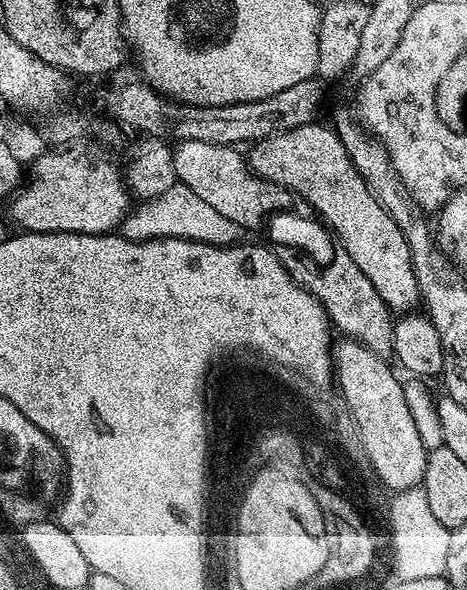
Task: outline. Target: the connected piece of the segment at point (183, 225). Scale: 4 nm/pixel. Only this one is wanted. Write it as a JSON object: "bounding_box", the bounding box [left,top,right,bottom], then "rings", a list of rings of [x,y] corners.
{"bounding_box":[119,183,242,245],"rings":[[[179,183],[172,185],[168,191],[162,191],[153,201],[140,201],[137,209],[129,212],[128,216],[120,222],[119,232],[126,238],[135,241],[149,241],[159,237],[177,237],[202,241],[207,245],[212,241],[229,241],[231,245],[237,244],[238,235],[242,230],[238,223],[226,219],[226,215],[218,215],[210,203],[202,203],[190,187]]]}

